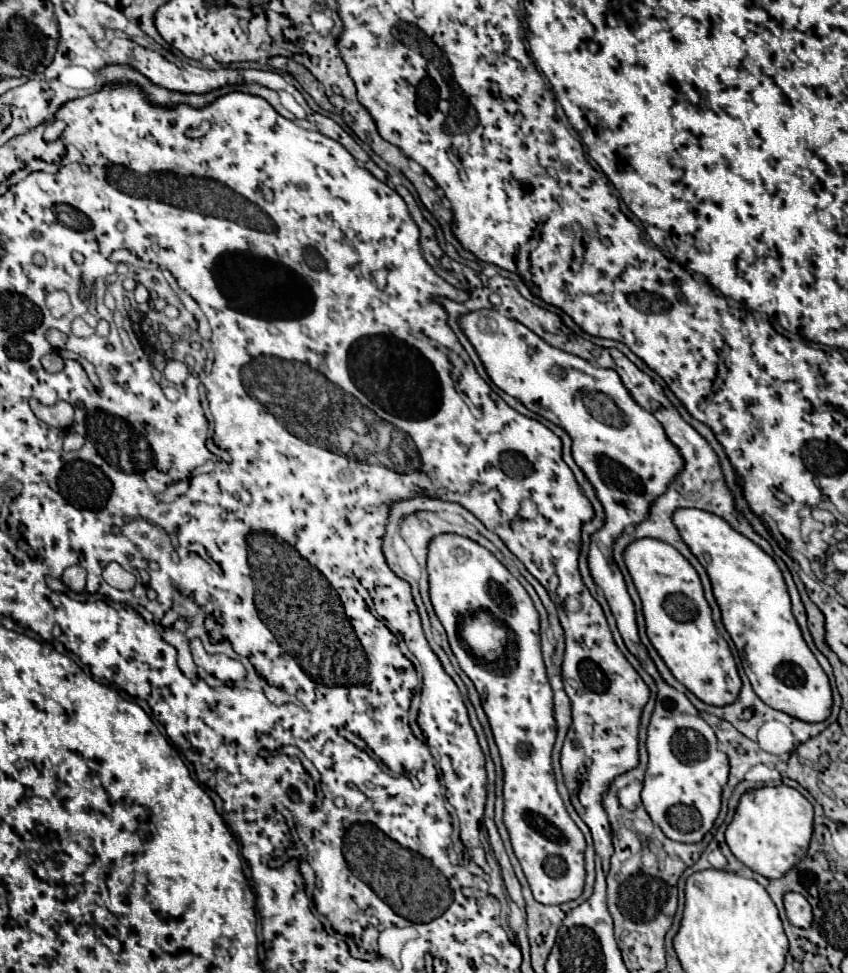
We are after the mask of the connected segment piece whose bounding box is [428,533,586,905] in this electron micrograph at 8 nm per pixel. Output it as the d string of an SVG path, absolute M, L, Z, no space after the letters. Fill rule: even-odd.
M442 533L428 545L430 601L446 629L448 643L462 671L472 679L480 693L482 707L502 757L504 769L504 825L512 849L530 883L534 899L544 905L560 905L580 897L584 887L584 849L582 831L570 819L554 783L550 753L556 739L552 689L540 653L540 621L532 599L518 579L476 541ZM486 609L516 633L516 651L492 663L480 663L462 647L458 623L470 611Z

